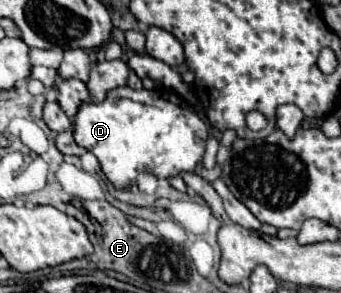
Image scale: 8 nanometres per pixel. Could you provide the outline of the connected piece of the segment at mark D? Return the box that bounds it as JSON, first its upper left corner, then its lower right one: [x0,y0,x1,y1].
[73,86,207,188]

